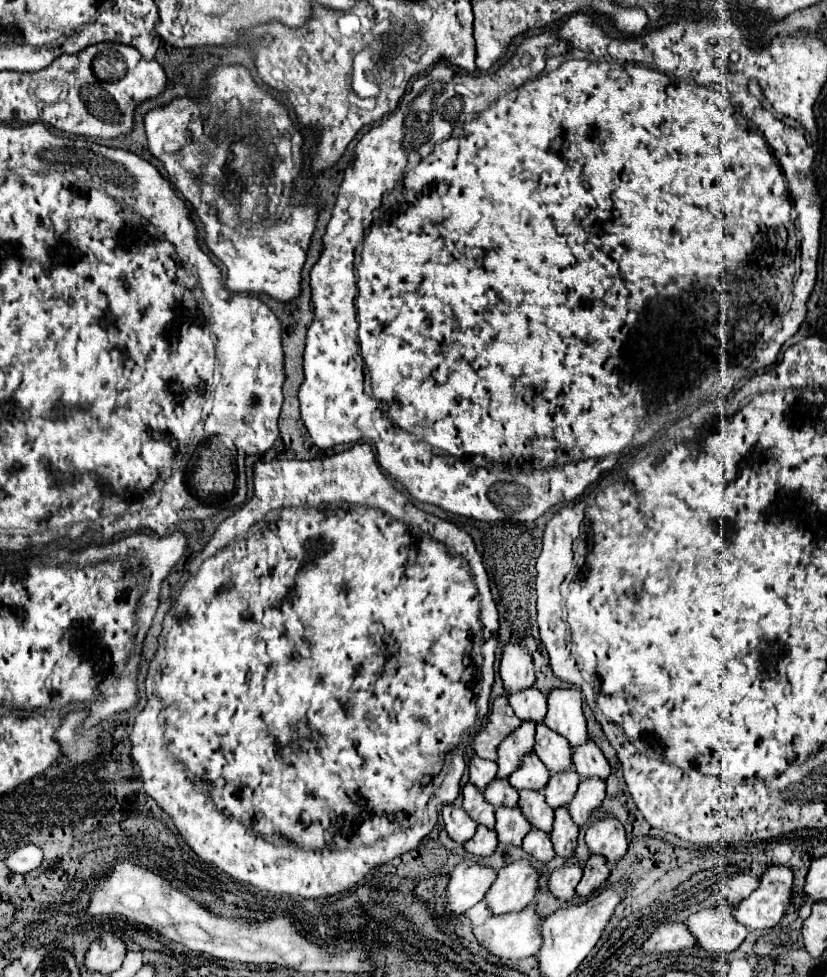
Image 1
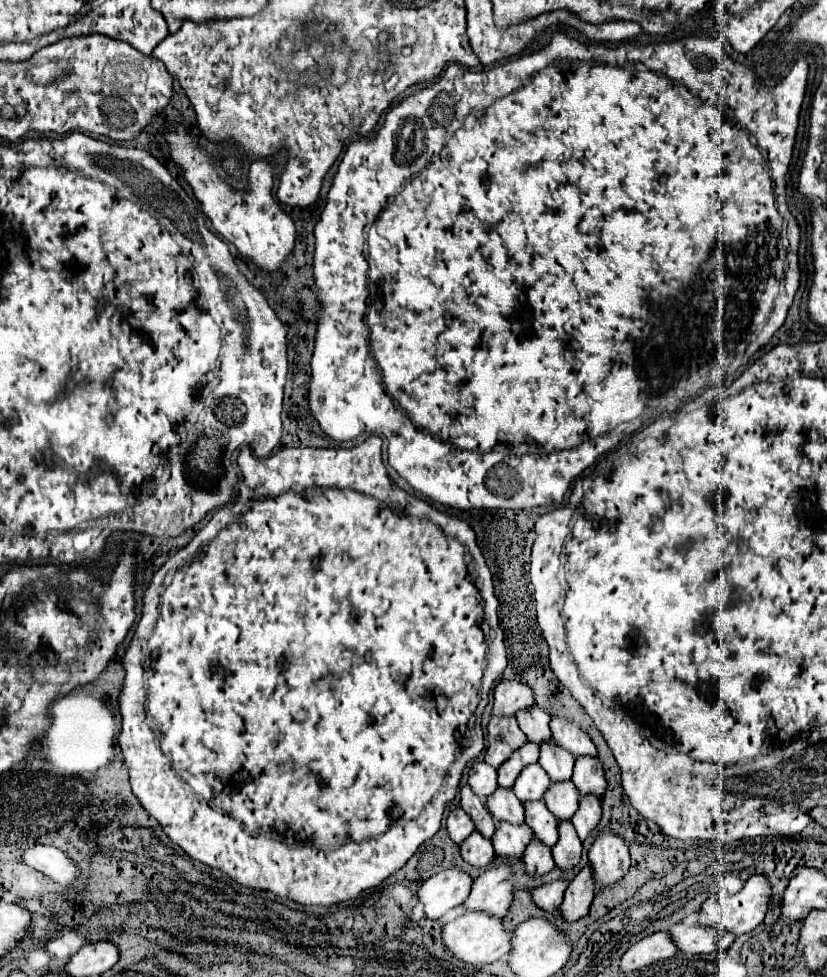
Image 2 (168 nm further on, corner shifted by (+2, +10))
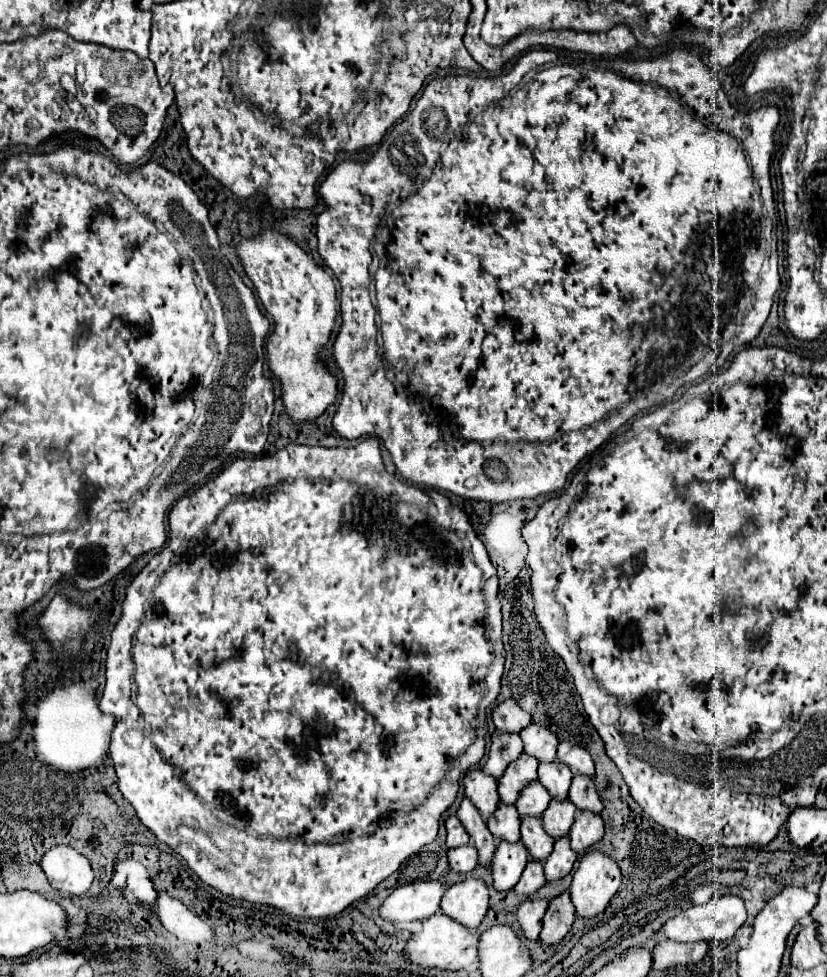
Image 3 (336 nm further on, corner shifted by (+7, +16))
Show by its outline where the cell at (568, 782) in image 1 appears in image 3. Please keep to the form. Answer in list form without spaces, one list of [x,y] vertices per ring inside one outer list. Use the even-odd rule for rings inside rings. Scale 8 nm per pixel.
[[[551,800],[549,808],[543,814],[543,828],[545,828],[545,832],[553,840],[559,840],[561,836],[567,836],[569,828],[575,822],[575,814],[577,814],[577,808],[573,808],[571,800],[563,800],[563,802]]]

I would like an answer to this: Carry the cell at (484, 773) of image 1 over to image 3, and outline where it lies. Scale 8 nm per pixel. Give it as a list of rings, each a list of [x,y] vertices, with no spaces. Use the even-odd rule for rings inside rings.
[[[469,770],[463,778],[463,786],[465,786],[465,796],[475,804],[483,820],[487,820],[499,806],[497,782],[481,770]]]

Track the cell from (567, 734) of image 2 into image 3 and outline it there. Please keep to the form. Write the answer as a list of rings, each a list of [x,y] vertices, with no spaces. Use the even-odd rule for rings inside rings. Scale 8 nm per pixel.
[[[561,740],[559,750],[557,750],[557,758],[559,758],[559,762],[563,762],[565,766],[569,766],[573,774],[583,774],[583,776],[593,778],[595,766],[593,766],[591,756],[589,756],[583,748],[573,746],[573,744]]]

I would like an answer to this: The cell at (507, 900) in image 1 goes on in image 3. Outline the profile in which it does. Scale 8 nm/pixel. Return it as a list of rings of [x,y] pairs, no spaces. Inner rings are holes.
[[[467,878],[447,888],[441,898],[445,916],[459,920],[465,928],[477,928],[489,908],[489,890],[481,878]]]

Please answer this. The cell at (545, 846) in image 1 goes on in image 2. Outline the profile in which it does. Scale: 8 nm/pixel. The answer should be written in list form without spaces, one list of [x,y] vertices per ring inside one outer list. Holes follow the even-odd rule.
[[[532,838],[530,846],[526,846],[524,850],[524,864],[526,864],[526,872],[530,876],[536,874],[546,874],[554,868],[554,860],[552,860],[552,848],[542,846],[538,842],[538,838]]]

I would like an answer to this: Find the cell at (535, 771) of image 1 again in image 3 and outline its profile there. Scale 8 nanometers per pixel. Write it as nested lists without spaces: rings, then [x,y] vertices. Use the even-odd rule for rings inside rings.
[[[539,780],[531,782],[519,796],[515,808],[519,812],[519,818],[541,818],[545,808],[549,806],[551,796],[545,792],[545,788],[539,784]]]

